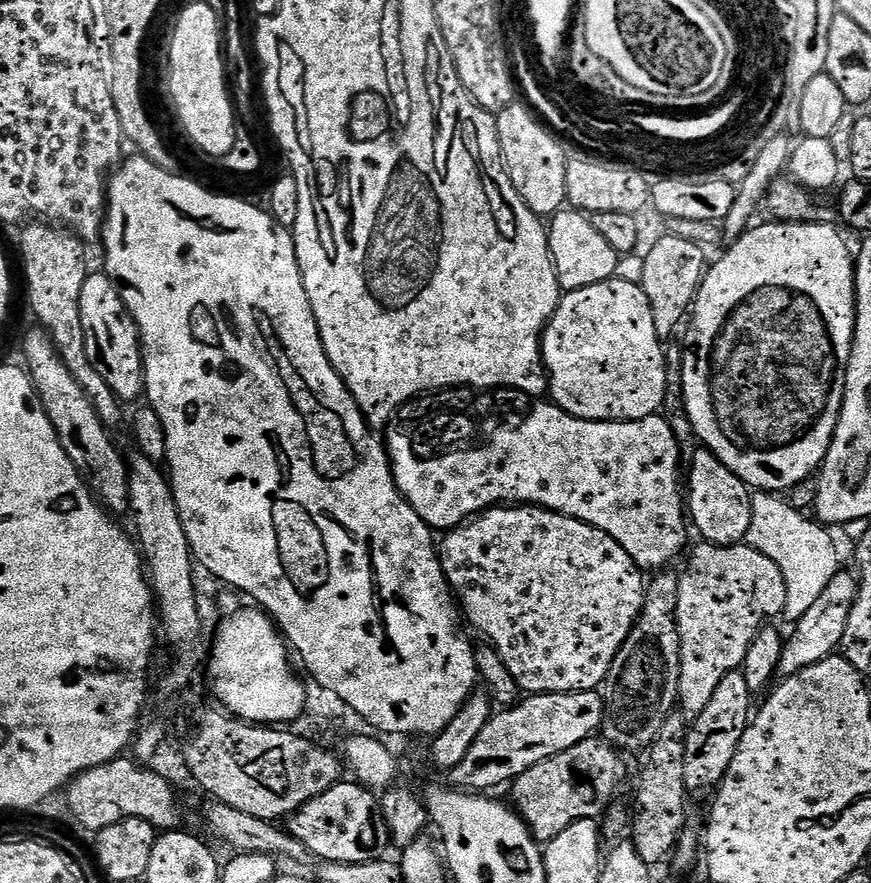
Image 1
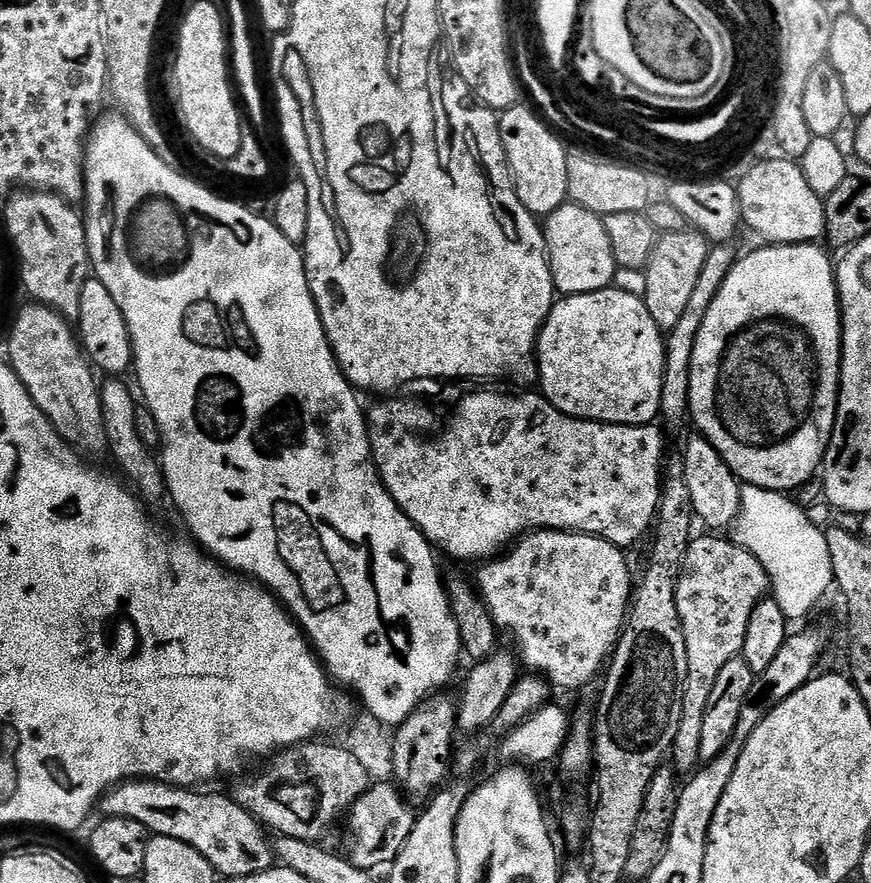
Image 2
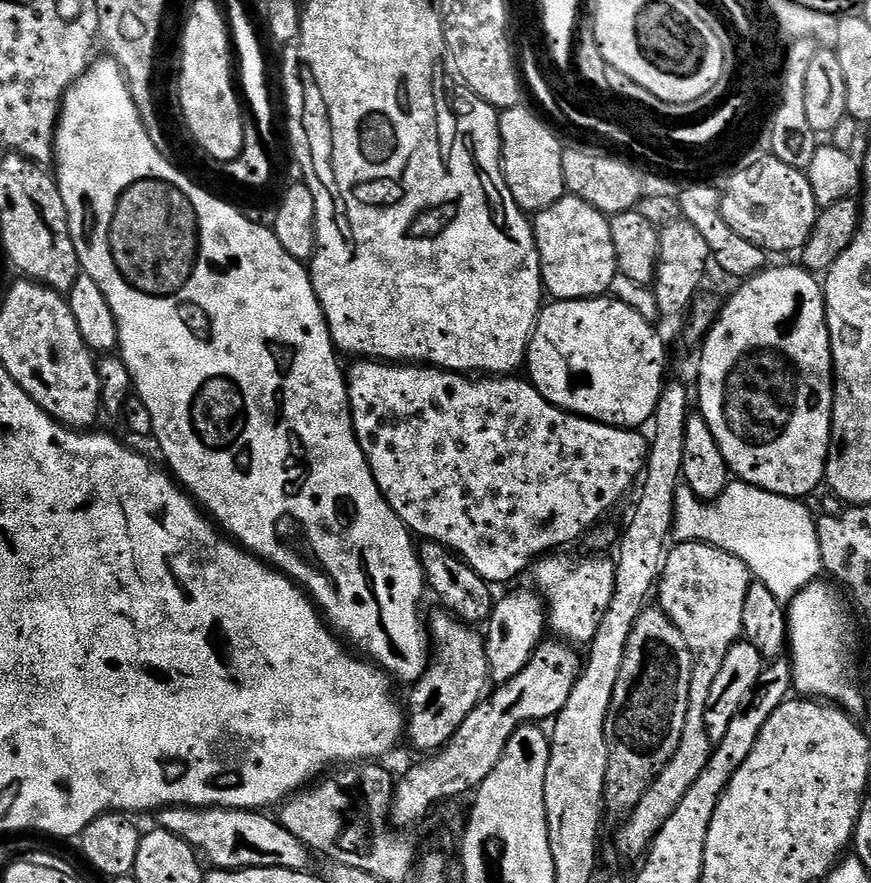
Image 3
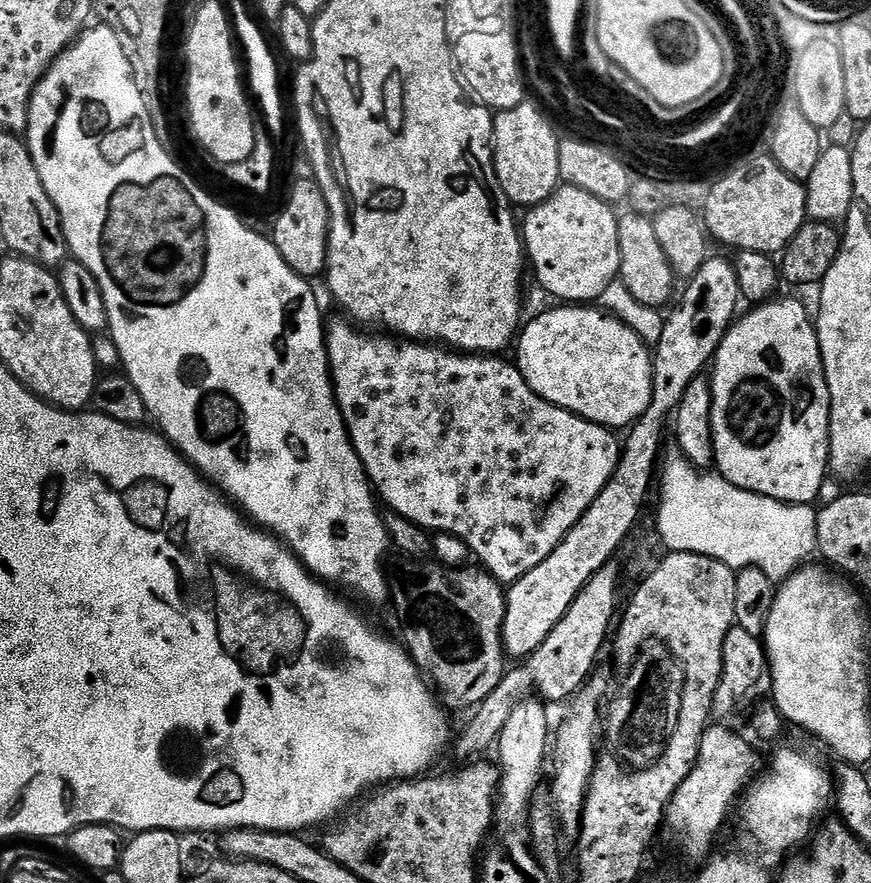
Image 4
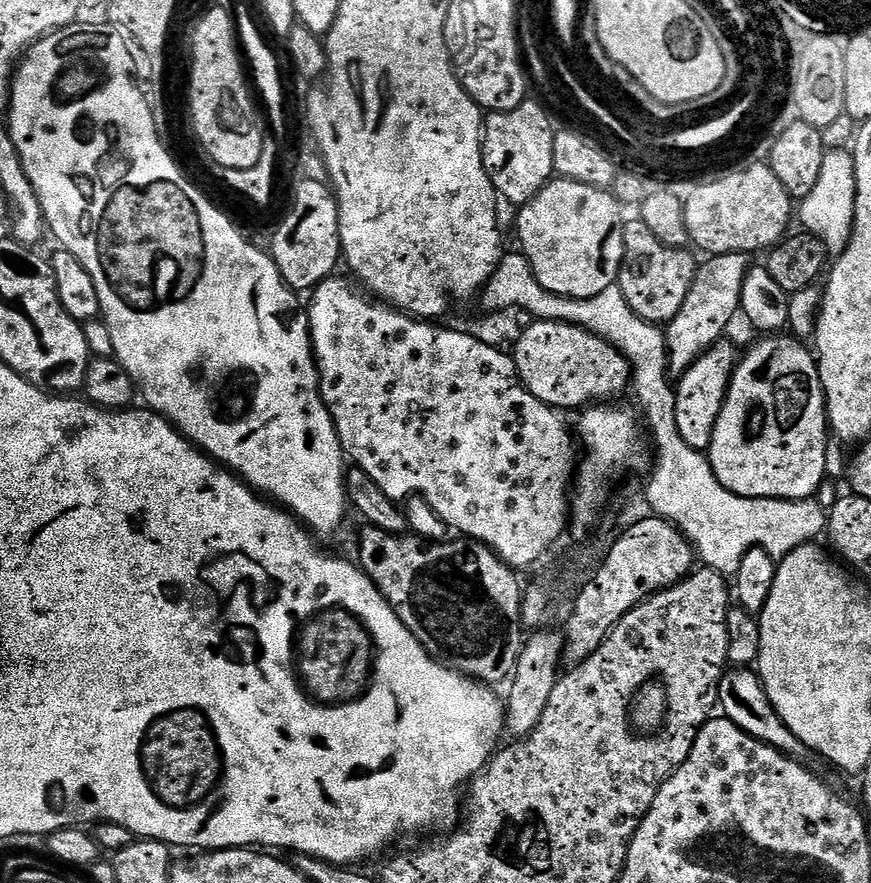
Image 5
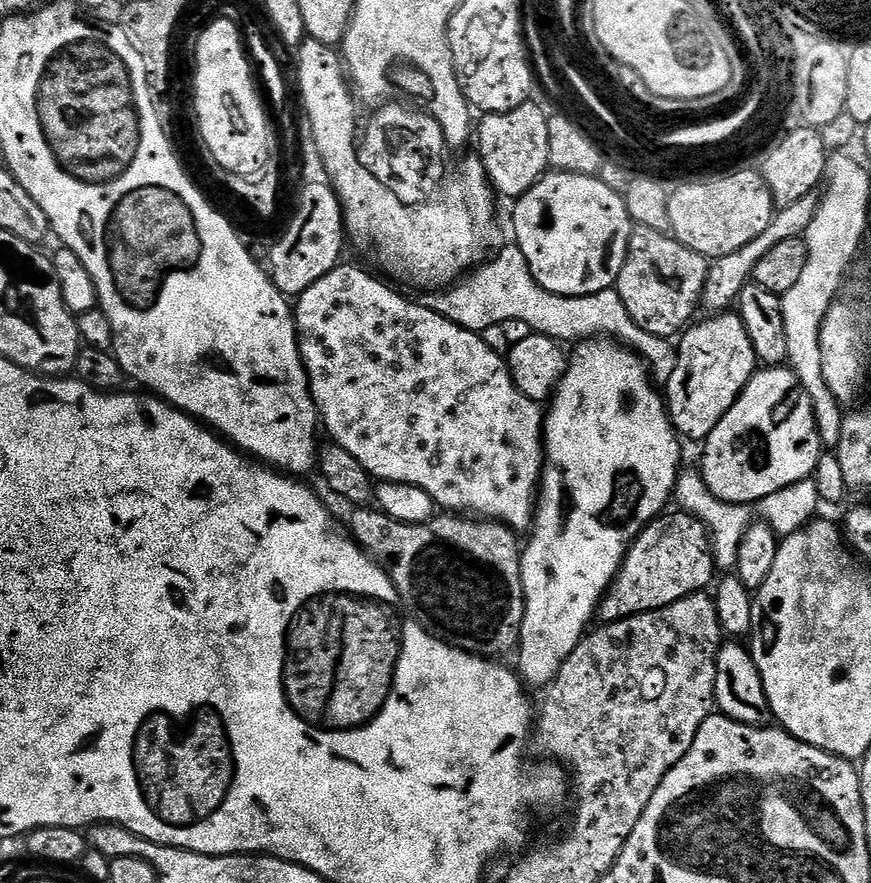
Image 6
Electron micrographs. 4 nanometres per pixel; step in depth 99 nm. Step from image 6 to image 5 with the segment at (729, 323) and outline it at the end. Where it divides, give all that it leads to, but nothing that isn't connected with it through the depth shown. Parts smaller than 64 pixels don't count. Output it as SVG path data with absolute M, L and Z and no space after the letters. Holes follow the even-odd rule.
M721 342L714 345L690 370L686 370L684 376L675 381L676 405L674 411L678 417L678 434L690 446L701 450L707 450L714 438L714 426L718 422L718 414L724 405L724 399L728 393L728 387L732 381L732 375L736 373L738 363L738 351L729 342Z

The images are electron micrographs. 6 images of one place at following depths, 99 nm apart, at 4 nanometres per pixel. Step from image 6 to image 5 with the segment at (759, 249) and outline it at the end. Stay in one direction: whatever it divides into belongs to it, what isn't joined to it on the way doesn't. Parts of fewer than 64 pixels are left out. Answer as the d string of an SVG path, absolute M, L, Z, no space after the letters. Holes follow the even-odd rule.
M735 252L734 254L724 254L707 257L697 267L696 277L690 286L690 294L686 294L686 302L682 302L682 310L674 314L674 318L666 326L664 337L668 347L668 375L673 378L679 378L706 354L714 345L721 343L725 339L724 331L732 324L732 319L738 316L740 312L740 303L742 302L742 282L746 278L750 267L749 255L745 252Z

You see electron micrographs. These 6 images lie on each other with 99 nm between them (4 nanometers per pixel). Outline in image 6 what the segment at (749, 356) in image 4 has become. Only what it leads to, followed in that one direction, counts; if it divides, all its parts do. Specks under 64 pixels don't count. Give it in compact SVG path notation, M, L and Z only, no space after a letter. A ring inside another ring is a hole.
M761 367L702 448L704 481L710 494L723 504L752 506L786 486L807 480L822 453L810 394L791 367Z

